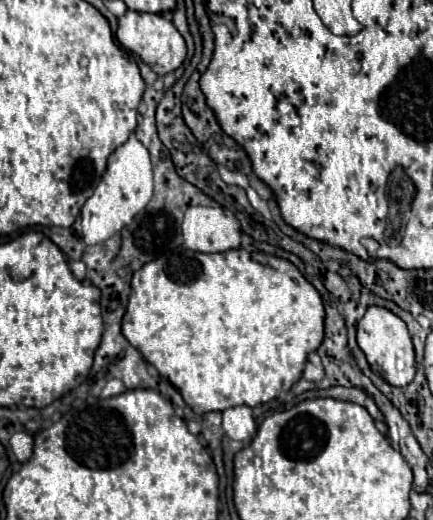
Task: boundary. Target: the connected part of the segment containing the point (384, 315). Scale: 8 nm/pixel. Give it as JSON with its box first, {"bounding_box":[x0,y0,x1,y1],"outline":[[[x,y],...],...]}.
{"bounding_box":[358,307,416,387],"outline":[[[368,307],[364,317],[358,321],[358,345],[366,353],[366,359],[374,373],[378,373],[384,381],[394,387],[404,387],[414,379],[416,373],[416,359],[414,359],[414,345],[406,323],[394,315],[386,307]]]}

